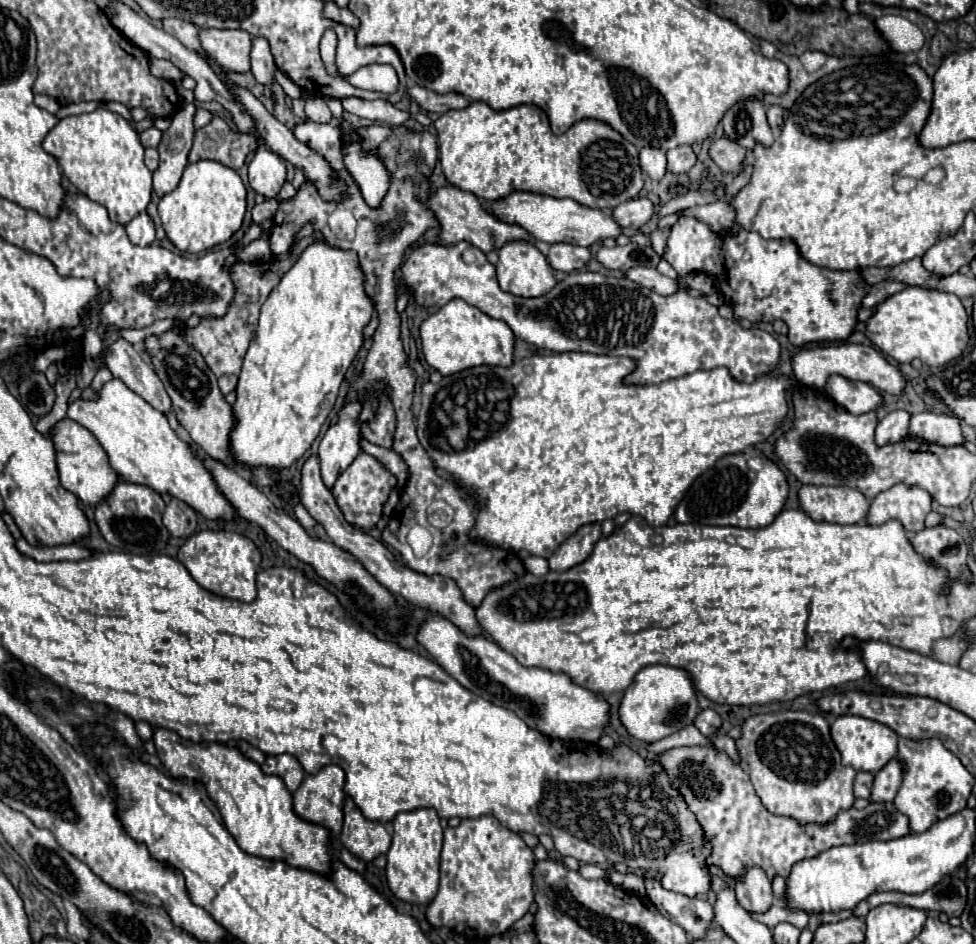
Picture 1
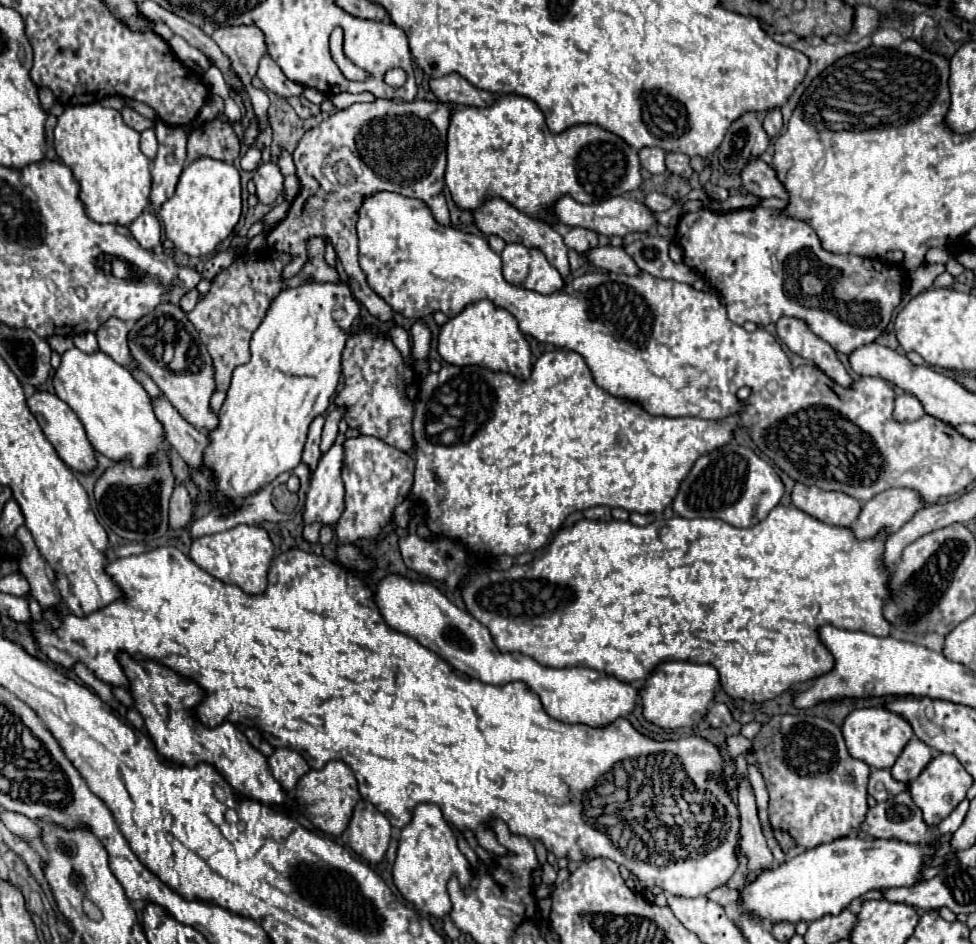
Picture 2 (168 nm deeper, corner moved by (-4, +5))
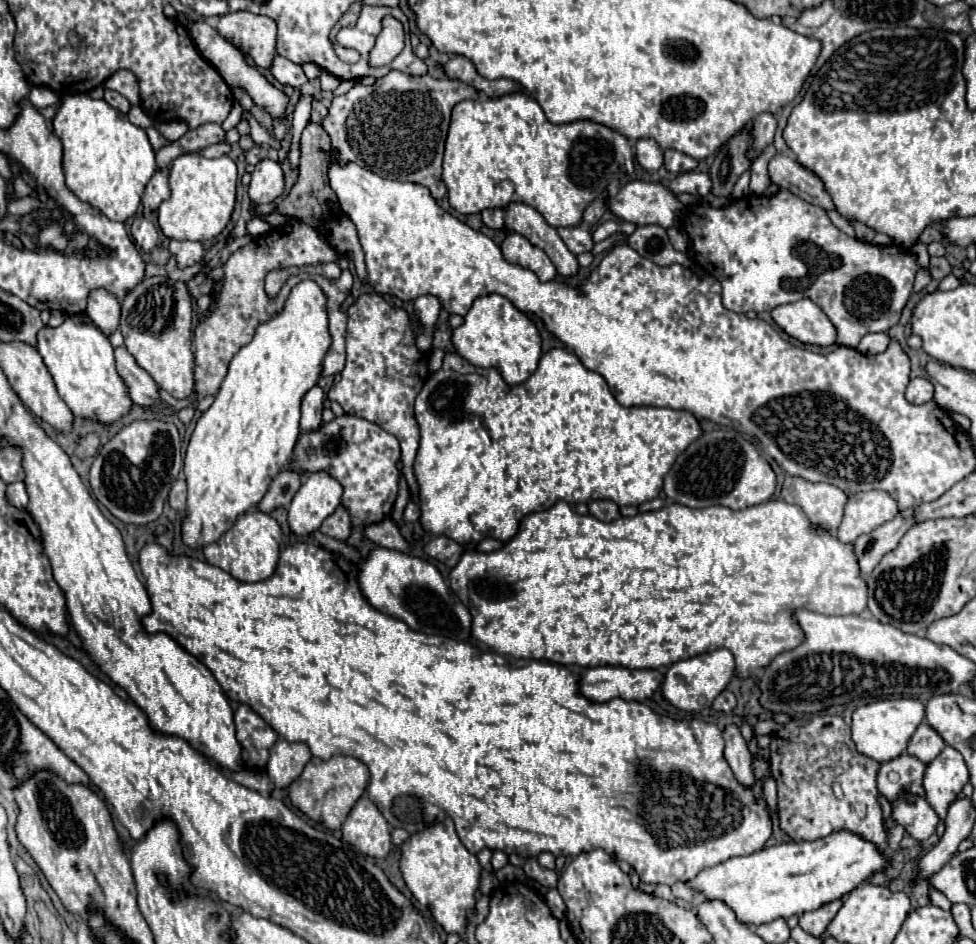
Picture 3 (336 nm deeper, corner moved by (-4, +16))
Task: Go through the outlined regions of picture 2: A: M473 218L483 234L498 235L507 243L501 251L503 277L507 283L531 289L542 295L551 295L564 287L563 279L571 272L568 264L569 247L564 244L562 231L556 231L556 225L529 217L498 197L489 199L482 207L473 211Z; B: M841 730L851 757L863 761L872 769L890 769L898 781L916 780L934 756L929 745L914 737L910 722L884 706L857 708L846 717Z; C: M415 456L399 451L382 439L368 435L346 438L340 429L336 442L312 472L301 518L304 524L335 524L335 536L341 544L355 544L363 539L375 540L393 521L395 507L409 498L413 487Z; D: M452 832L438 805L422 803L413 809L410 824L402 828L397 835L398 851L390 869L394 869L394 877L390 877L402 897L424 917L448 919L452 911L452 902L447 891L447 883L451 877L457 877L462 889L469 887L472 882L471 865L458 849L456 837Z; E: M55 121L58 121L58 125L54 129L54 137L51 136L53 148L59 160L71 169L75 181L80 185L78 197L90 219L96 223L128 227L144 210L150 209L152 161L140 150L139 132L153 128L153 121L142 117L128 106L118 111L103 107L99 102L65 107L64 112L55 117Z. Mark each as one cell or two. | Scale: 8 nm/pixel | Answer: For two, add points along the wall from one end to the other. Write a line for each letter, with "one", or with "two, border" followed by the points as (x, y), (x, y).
A: two, border (507, 243), (521, 242), (525, 246), (537, 248), (563, 278)
B: two, border (914, 737), (902, 749), (890, 769)
C: two, border (346, 438), (341, 443), (343, 459), (340, 472), (344, 486), (344, 508), (336, 523)
D: one
E: two, border (120, 111), (121, 119), (138, 132)

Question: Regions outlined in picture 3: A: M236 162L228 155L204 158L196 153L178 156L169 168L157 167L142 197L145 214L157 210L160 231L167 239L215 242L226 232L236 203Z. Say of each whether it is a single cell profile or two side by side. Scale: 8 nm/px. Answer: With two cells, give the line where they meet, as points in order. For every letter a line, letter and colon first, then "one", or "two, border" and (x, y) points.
A: two, border (169, 168), (168, 186), (170, 195), (159, 204), (157, 209)

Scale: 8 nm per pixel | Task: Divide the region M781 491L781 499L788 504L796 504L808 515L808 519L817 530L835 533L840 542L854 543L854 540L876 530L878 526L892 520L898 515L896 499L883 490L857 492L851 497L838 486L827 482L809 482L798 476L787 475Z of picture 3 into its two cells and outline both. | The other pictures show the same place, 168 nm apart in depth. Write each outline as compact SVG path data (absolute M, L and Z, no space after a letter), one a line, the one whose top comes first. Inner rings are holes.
M786 474L781 489L781 499L800 506L815 529L837 533L849 499L841 488Z
M857 492L847 500L842 522L835 536L840 542L854 543L862 534L868 534L894 519L898 511L898 502L888 492Z

